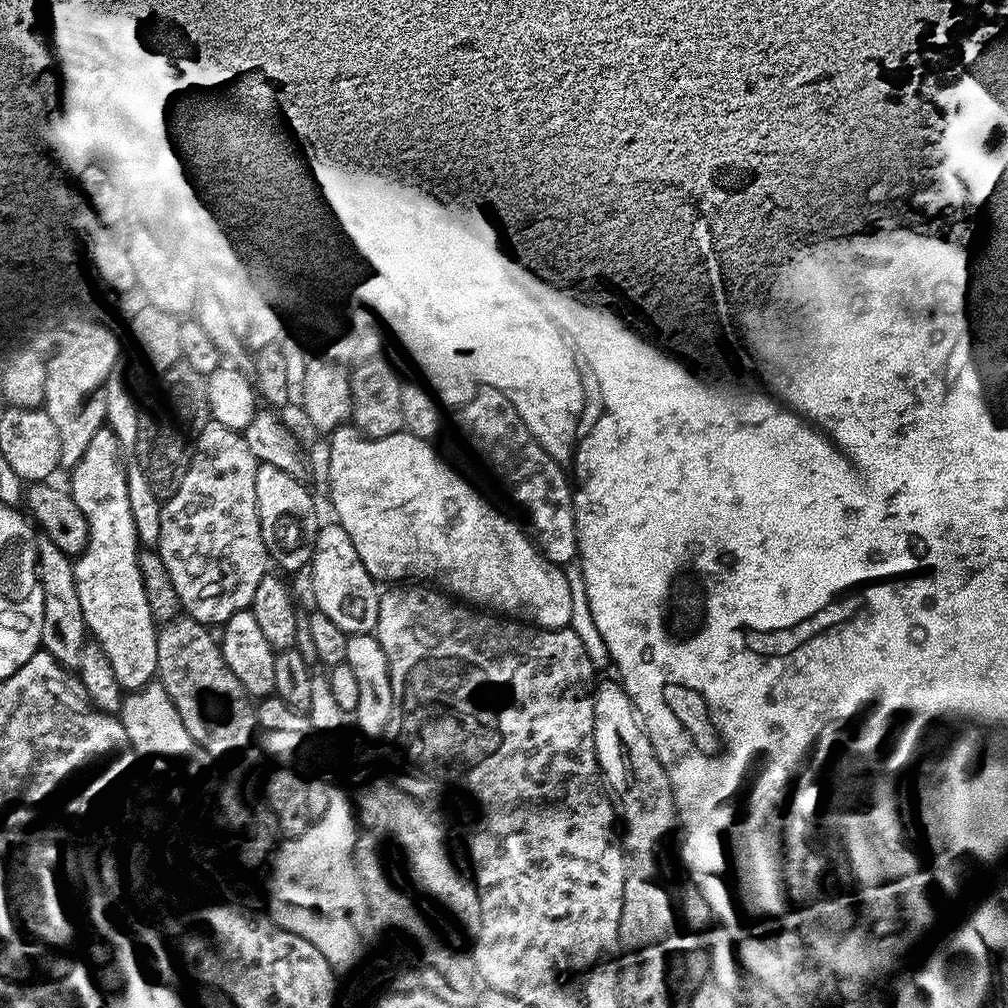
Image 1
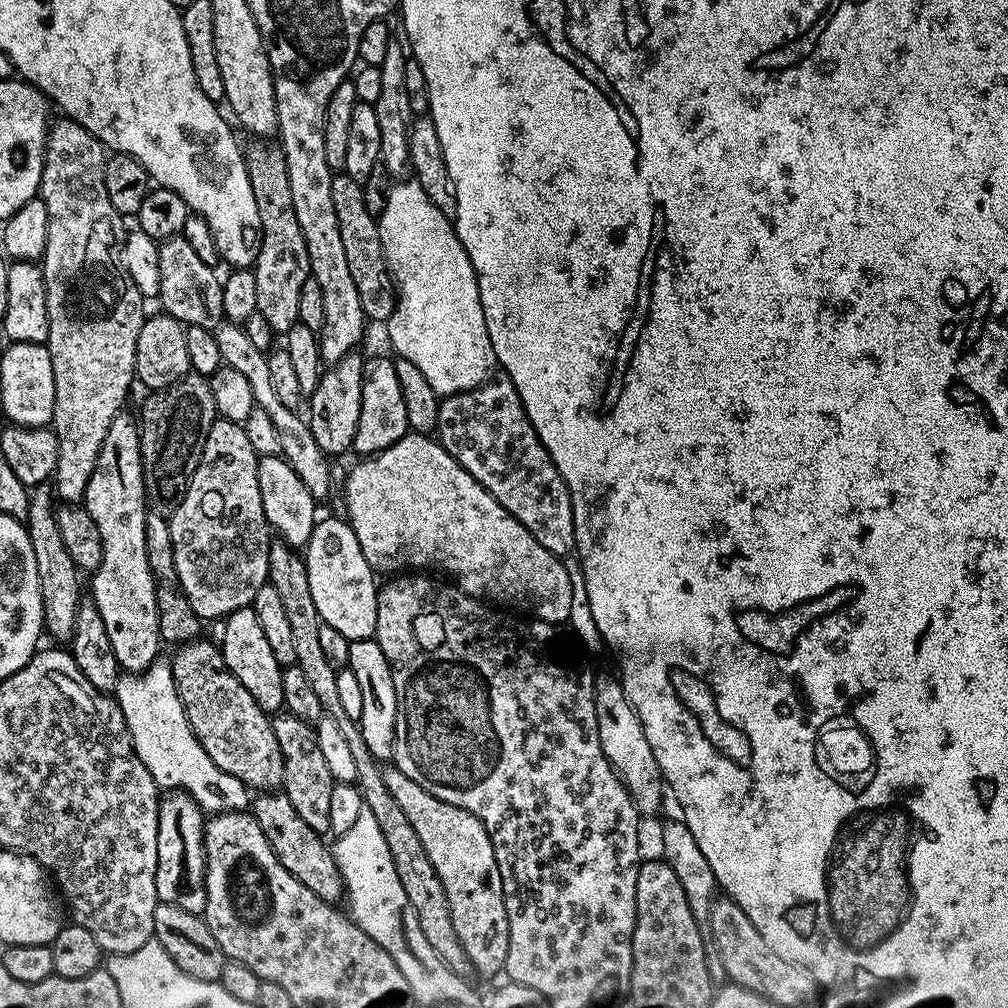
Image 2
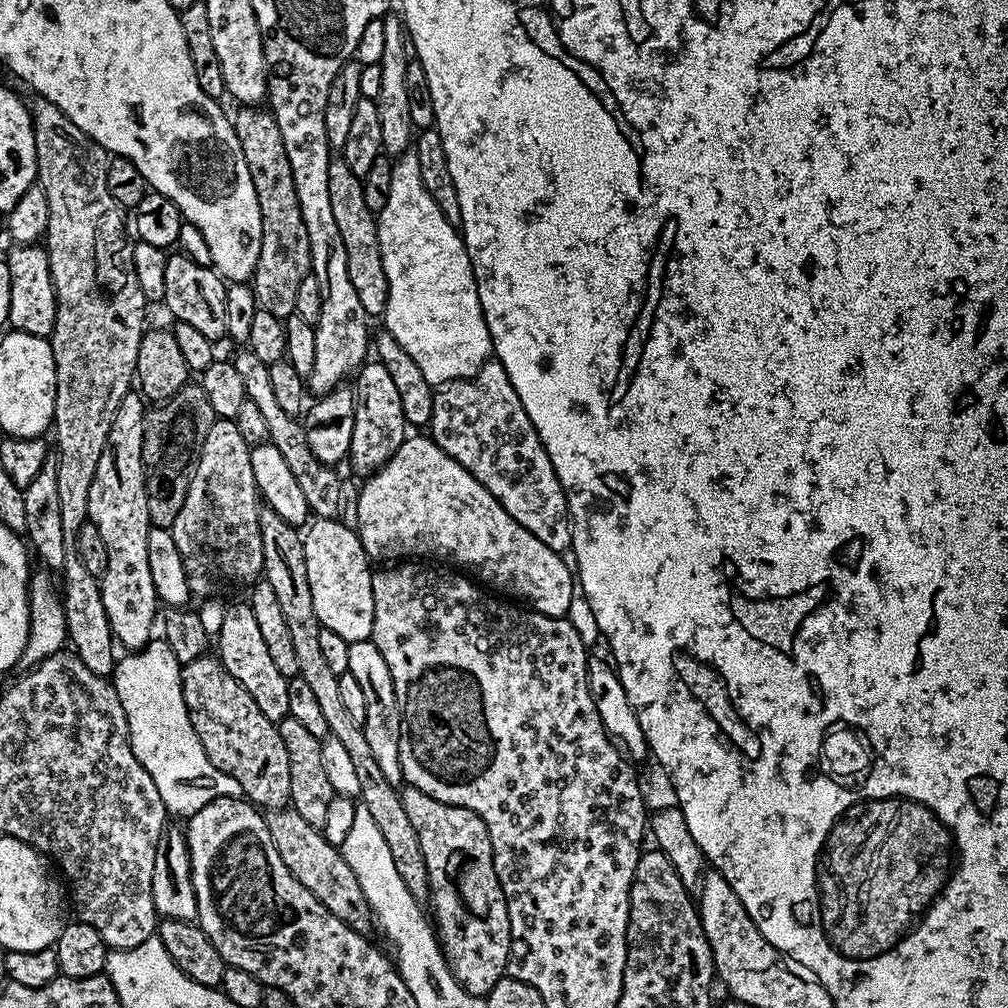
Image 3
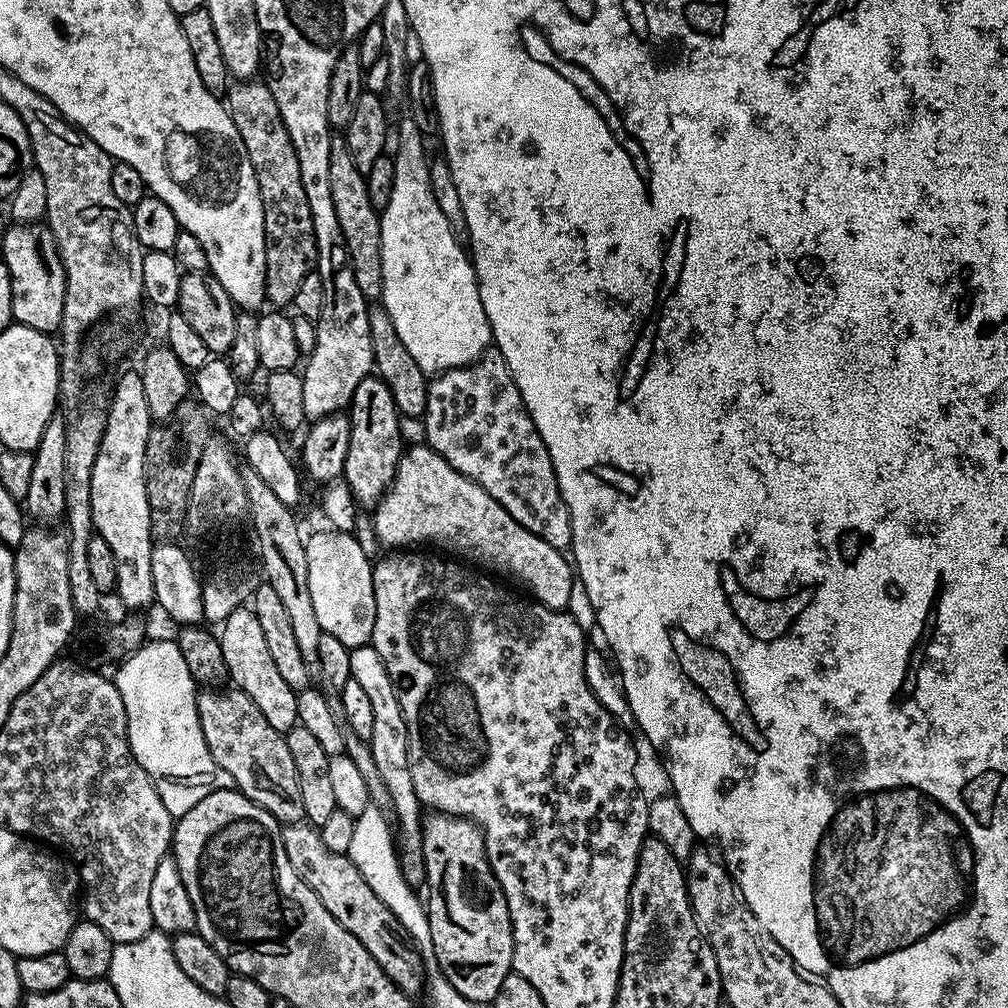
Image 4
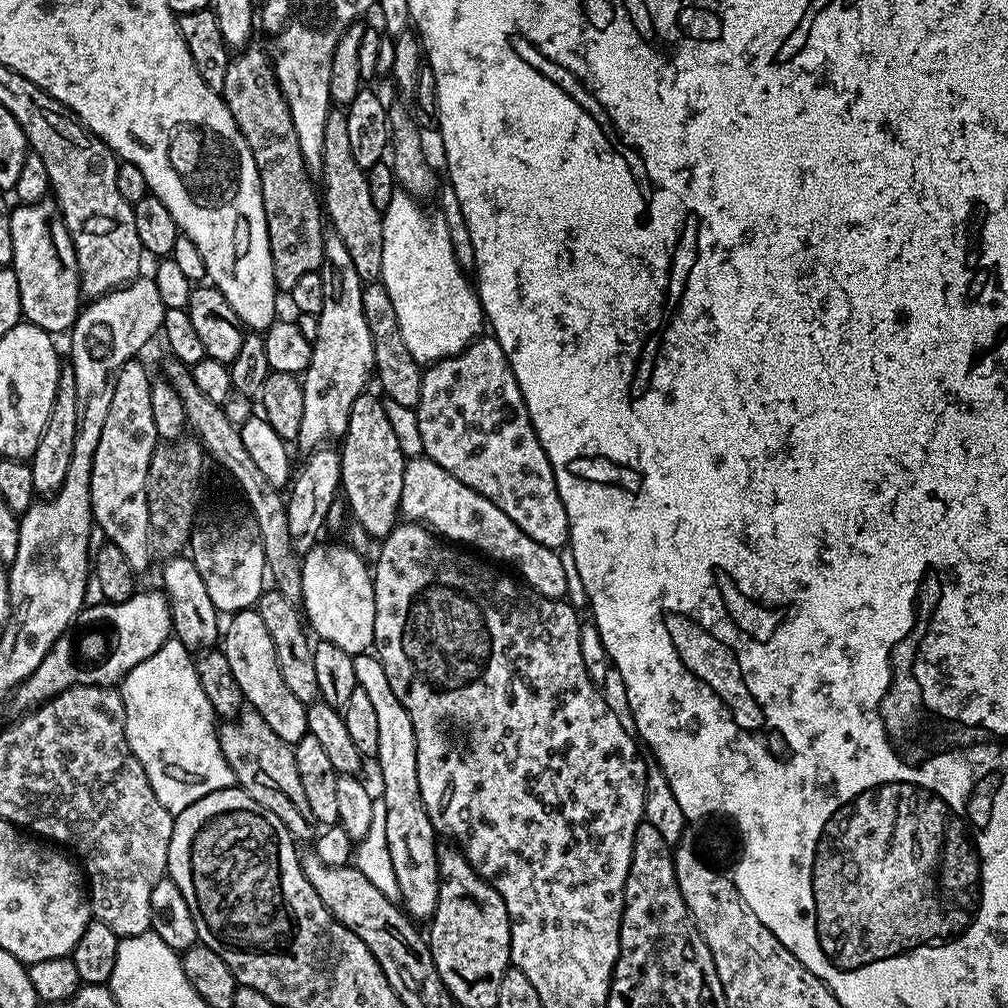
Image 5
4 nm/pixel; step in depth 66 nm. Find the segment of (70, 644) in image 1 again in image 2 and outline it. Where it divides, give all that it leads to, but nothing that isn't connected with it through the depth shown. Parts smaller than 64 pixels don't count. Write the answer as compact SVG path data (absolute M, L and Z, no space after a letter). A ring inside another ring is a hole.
M47 483L37 484L31 489L28 498L28 518L26 527L30 534L30 546L34 546L34 562L38 565L38 582L44 603L44 632L52 635L56 642L71 641L74 634L74 618L78 618L78 606L82 599L80 593L81 573L74 558L62 546L62 535L56 521L57 501Z

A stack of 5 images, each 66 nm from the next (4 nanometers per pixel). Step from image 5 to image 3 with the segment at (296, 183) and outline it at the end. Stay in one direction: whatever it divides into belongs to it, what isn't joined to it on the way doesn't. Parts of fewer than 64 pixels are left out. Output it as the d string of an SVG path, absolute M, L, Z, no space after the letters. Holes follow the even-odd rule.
M244 106L234 116L238 142L242 142L242 154L246 154L246 166L250 166L250 178L254 178L254 194L258 194L258 210L262 214L262 246L250 285L258 308L285 321L295 313L294 302L302 278L312 271L310 237L306 235L306 222L302 222L298 190L294 190L294 170L290 170L290 158L286 158L282 130L278 130L271 111L262 109Z

